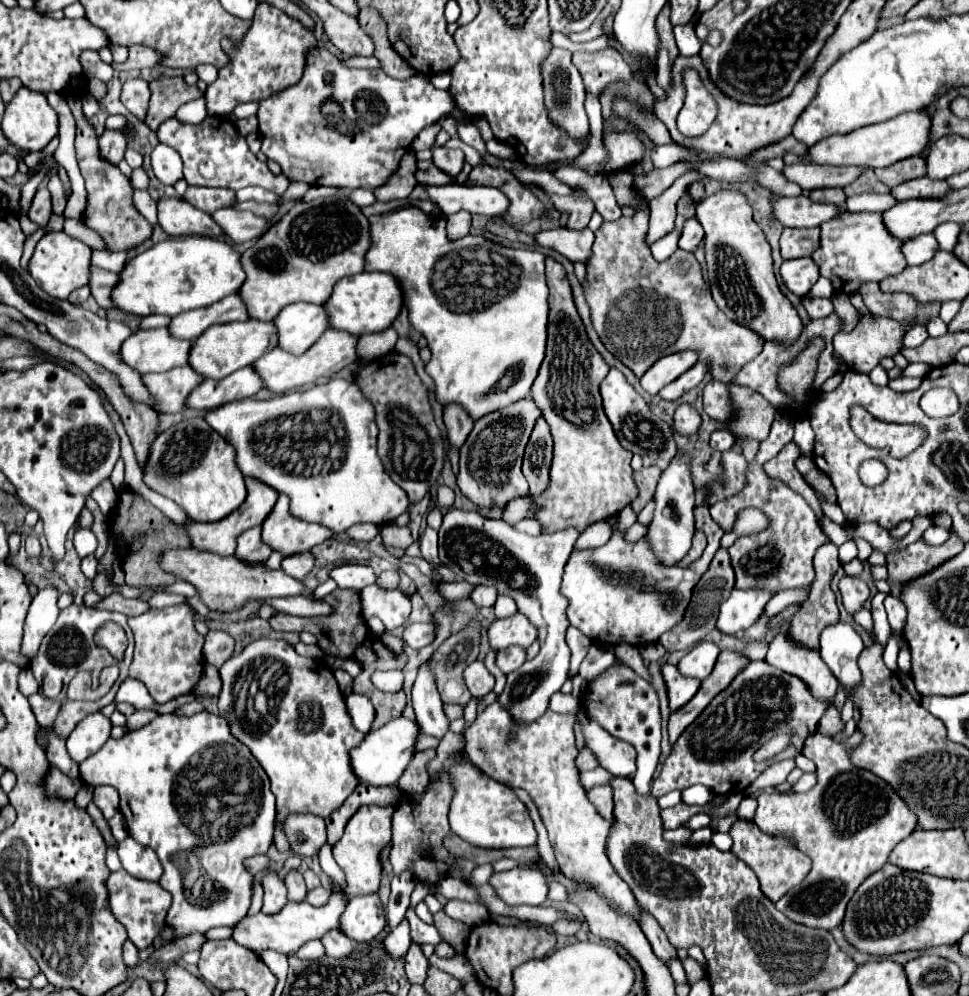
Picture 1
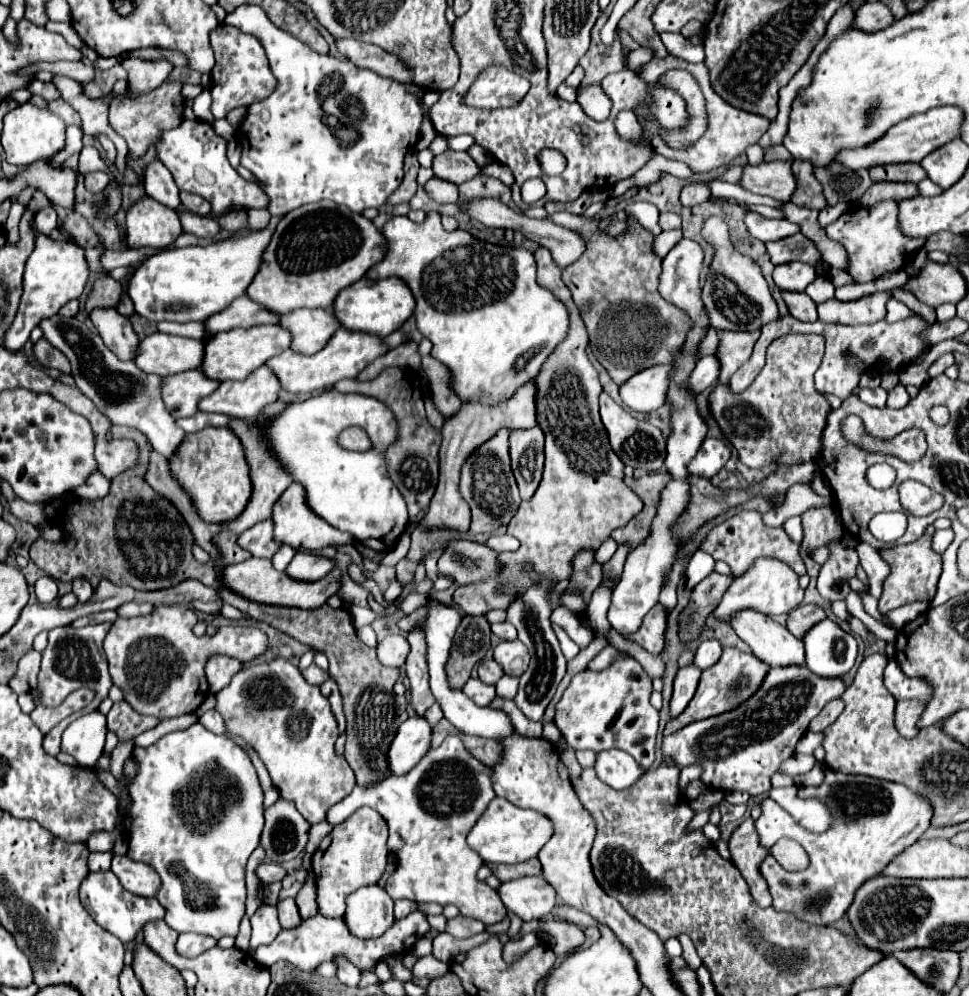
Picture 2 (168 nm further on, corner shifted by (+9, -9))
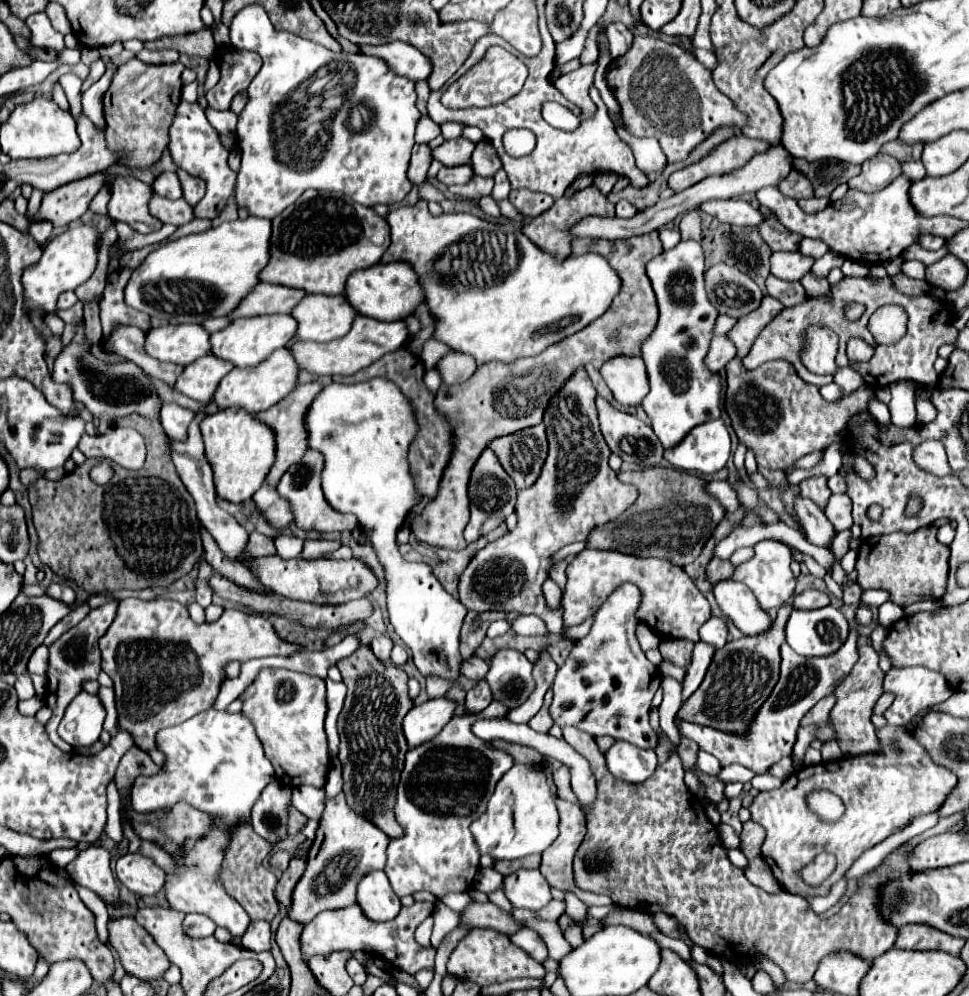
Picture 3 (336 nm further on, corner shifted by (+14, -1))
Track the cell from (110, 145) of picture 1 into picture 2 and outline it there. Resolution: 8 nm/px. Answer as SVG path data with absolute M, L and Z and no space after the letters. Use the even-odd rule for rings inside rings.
M93 171L93 173L87 173L87 175L85 175L85 187L87 187L91 193L99 193L99 191L103 191L107 185L109 185L109 175L107 175L105 171Z

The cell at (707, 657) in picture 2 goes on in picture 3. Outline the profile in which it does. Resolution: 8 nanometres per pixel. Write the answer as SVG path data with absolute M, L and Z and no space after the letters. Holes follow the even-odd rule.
M710 617L702 627L700 627L700 639L714 645L716 649L724 647L728 637L728 625L722 617Z

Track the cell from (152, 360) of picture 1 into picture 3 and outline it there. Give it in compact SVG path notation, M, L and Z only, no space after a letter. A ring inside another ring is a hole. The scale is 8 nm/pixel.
M164 325L146 335L146 353L158 361L190 365L210 353L210 333L202 325Z

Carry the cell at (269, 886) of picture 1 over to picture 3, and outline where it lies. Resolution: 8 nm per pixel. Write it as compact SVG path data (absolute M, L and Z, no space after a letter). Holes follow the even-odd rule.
M252 921L248 931L242 937L242 947L256 951L256 953L270 951L270 939L272 939L270 923L268 921Z

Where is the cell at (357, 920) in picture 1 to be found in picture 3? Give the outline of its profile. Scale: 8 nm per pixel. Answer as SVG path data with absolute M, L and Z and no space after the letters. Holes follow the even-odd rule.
M372 871L360 881L358 905L372 921L390 921L402 909L400 897L390 889L390 881L384 871Z

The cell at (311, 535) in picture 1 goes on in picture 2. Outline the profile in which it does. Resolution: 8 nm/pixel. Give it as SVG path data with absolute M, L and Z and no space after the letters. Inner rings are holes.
M289 485L285 489L285 493L279 497L279 501L275 503L273 509L273 537L275 541L293 547L295 551L317 551L323 547L341 547L341 545L351 545L353 543L353 535L343 533L333 529L331 525L327 525L323 519L315 517L315 513L307 507L305 503L305 491L301 485Z

